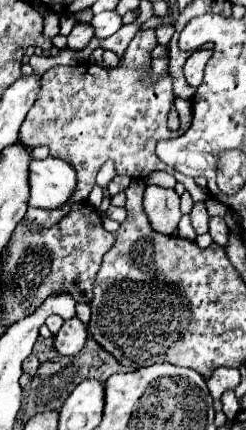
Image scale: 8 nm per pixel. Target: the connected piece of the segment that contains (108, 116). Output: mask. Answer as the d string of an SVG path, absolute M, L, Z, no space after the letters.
M140 30L132 38L122 66L118 68L108 70L104 66L82 62L76 66L56 66L44 72L38 98L20 128L18 142L22 142L24 146L46 144L54 158L68 162L76 170L76 188L72 192L72 198L56 210L28 208L26 220L32 222L34 228L48 228L60 222L60 218L68 214L74 202L86 200L88 190L94 186L96 174L106 160L114 160L116 174L130 176L134 180L146 178L150 172L164 170L172 174L176 182L184 184L194 202L204 202L210 198L206 190L200 190L194 178L182 176L180 172L164 164L154 152L156 142L168 138L168 110L174 102L170 76L160 78L154 86L150 84L150 50L156 44L158 42L154 30Z

